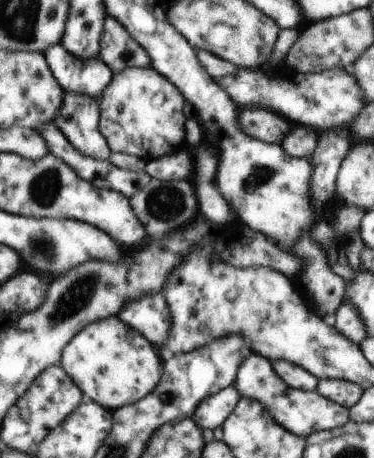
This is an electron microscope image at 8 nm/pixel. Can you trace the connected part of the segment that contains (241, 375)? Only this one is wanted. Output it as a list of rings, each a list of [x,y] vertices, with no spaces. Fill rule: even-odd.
[[[253,352],[240,364],[236,376],[237,387],[242,397],[258,400],[289,432],[307,438],[317,431],[341,428],[350,421],[348,408],[327,400],[319,391],[302,391],[287,386],[272,370],[271,361]]]

